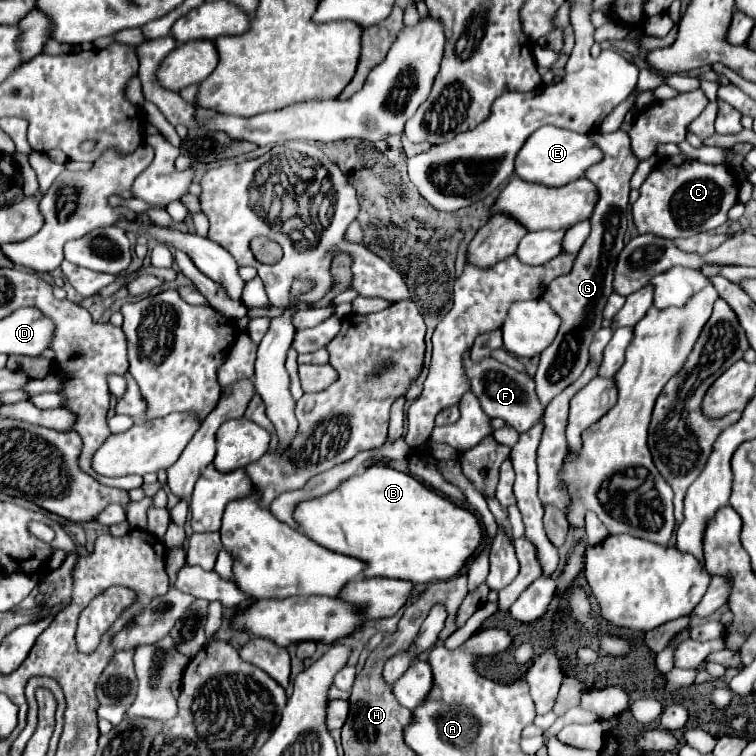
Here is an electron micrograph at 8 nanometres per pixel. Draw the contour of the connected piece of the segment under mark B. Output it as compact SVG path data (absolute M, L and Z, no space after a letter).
M370 466L330 494L300 502L294 518L308 538L320 546L362 558L368 564L366 578L386 576L414 584L454 578L486 536L472 510L450 502L414 476L388 466Z

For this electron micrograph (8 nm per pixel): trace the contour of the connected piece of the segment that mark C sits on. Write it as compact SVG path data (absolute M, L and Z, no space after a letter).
M684 154L668 156L658 162L658 166L652 170L652 174L646 178L646 182L640 188L640 198L636 200L636 206L632 206L634 224L640 234L656 234L660 238L684 238L694 236L700 232L714 230L722 226L728 220L728 210L738 202L738 182L732 176L730 168L724 164L704 164L696 162L692 158L686 158Z

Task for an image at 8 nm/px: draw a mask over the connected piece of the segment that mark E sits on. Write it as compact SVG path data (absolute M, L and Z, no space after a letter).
M542 126L542 130L536 130L524 144L524 148L516 156L516 174L522 180L538 182L546 186L562 186L572 180L578 180L586 174L586 170L598 160L602 160L604 154L590 142L590 136L578 134L574 130L562 130L554 126Z

